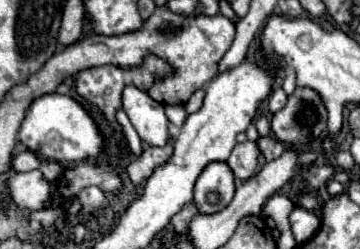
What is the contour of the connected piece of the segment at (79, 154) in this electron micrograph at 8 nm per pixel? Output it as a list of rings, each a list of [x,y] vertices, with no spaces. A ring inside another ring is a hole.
[[[60,93],[42,95],[30,105],[24,123],[20,127],[20,141],[30,151],[42,155],[48,161],[58,161],[62,165],[96,159],[106,149],[106,139],[98,123],[88,113],[88,109],[84,109],[74,97]]]

